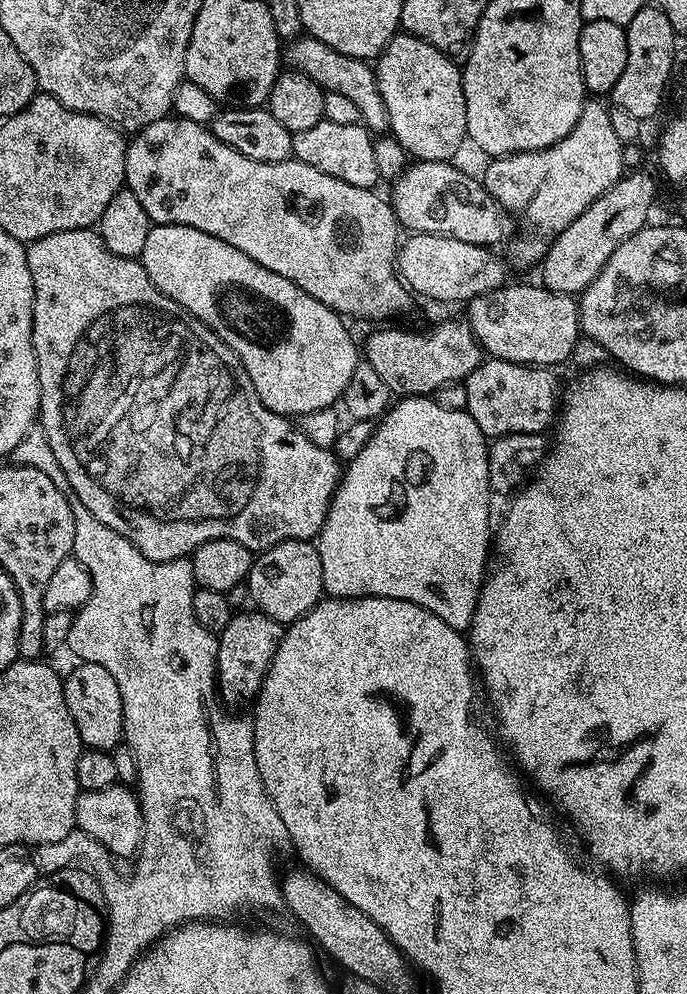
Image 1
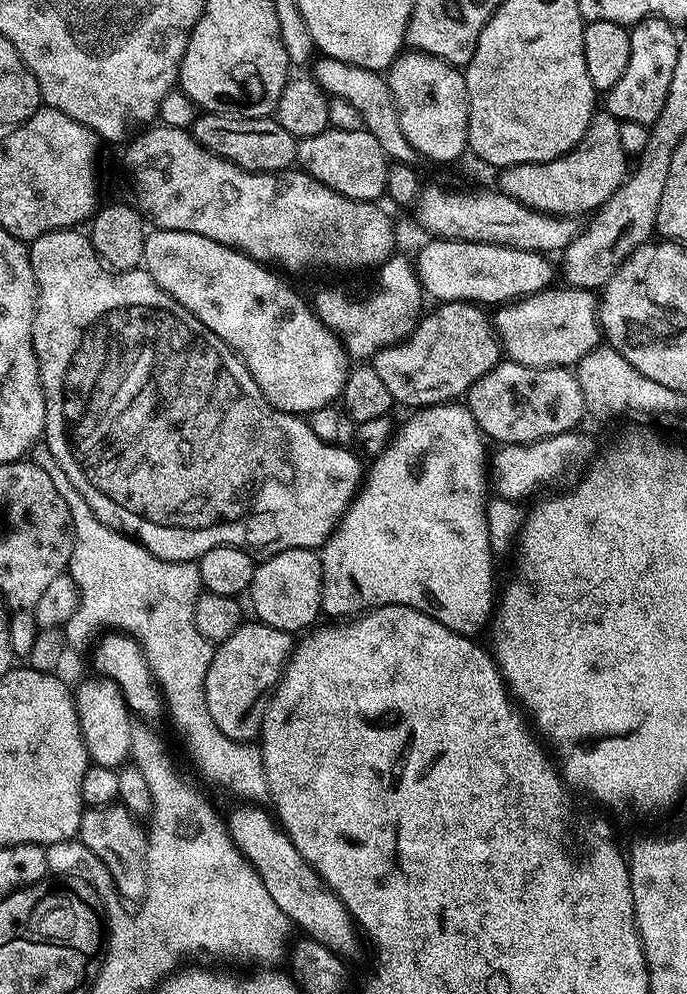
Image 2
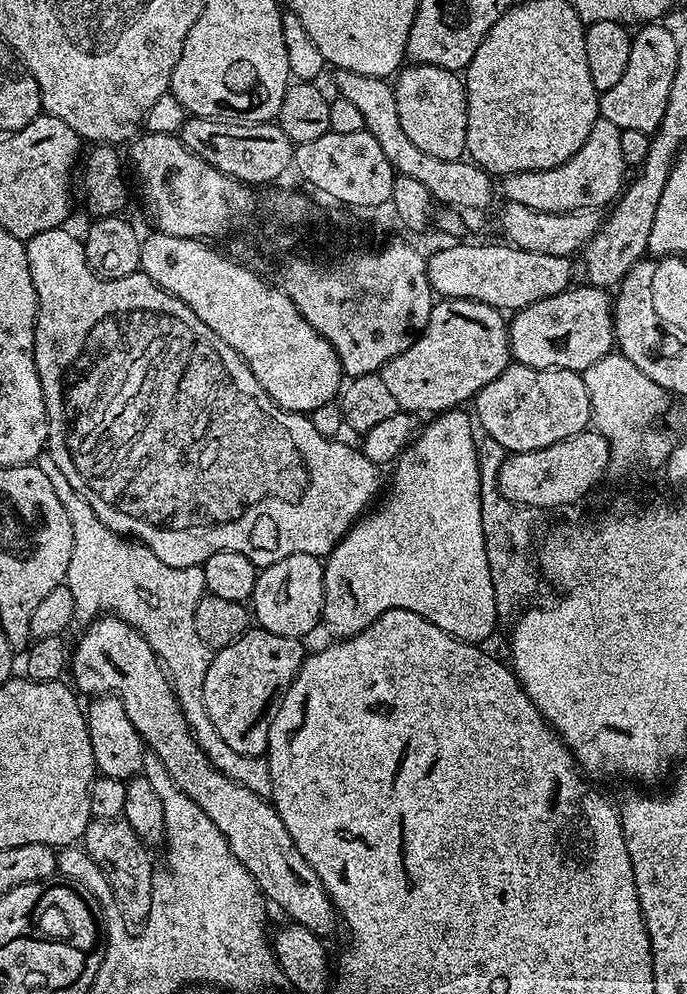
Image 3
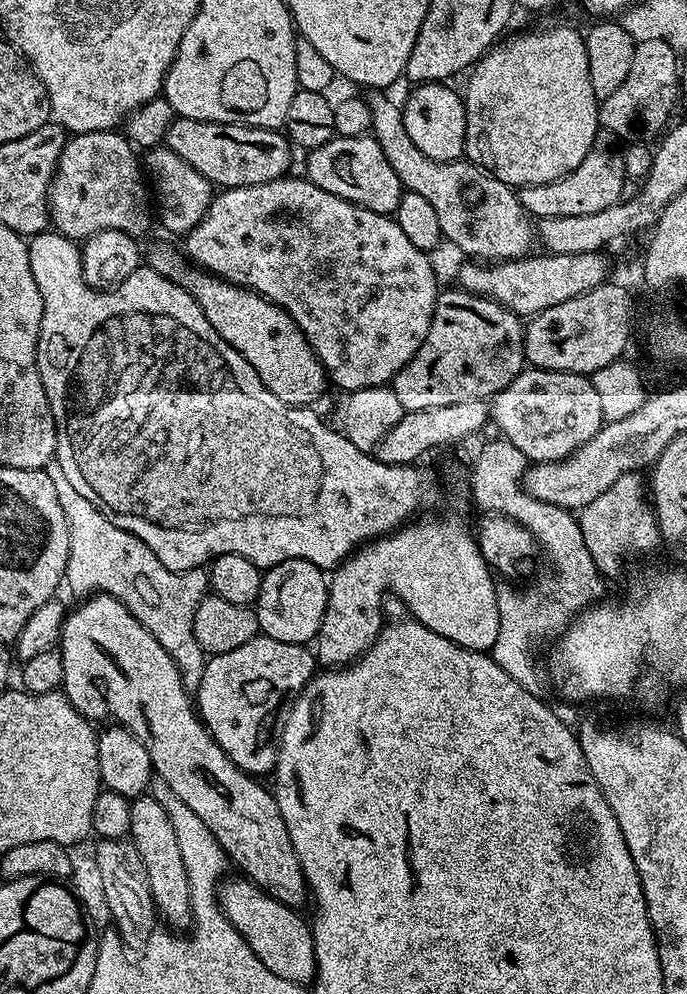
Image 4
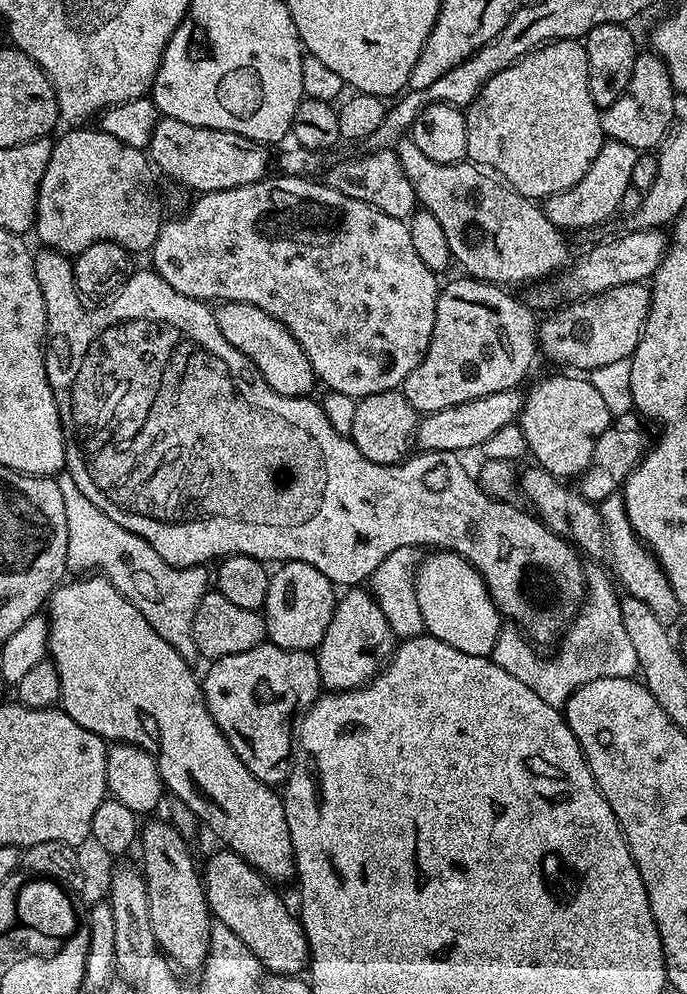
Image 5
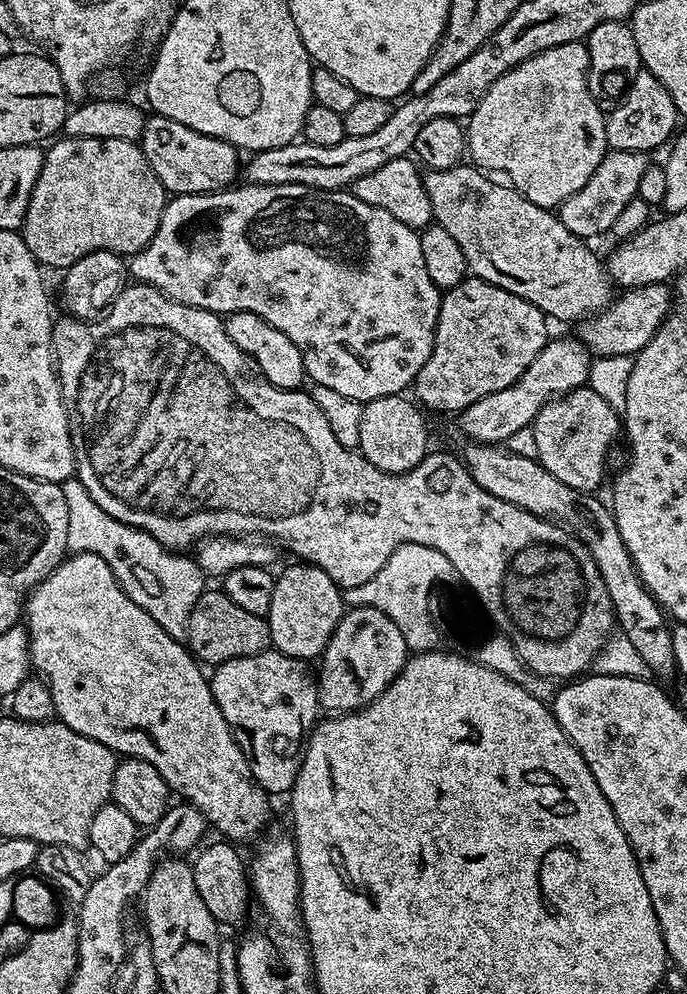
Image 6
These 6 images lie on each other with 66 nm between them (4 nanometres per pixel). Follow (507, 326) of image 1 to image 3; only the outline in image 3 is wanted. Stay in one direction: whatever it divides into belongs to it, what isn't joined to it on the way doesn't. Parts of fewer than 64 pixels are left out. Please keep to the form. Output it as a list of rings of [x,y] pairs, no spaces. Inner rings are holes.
[[[569,286],[564,292],[550,298],[542,298],[530,306],[519,309],[513,320],[507,321],[508,344],[512,347],[512,358],[517,364],[531,368],[565,368],[571,372],[587,373],[588,368],[605,354],[613,351],[612,300],[603,288]]]

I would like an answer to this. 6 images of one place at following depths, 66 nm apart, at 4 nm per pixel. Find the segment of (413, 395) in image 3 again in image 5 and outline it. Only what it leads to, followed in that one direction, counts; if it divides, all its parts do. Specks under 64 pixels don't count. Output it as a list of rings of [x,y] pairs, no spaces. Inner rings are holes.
[[[473,278],[463,279],[452,280],[441,287],[440,297],[436,300],[434,334],[430,338],[430,346],[422,362],[418,362],[418,366],[414,366],[414,370],[410,370],[404,379],[402,391],[417,414],[446,410],[446,406],[458,406],[486,394],[519,389],[524,375],[531,370],[532,363],[538,357],[537,313],[523,299],[515,300],[508,293],[511,291],[499,284]]]

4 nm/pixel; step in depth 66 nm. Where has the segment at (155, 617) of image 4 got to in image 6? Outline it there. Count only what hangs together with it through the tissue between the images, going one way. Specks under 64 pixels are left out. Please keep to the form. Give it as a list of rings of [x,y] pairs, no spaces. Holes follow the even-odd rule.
[[[78,479],[64,481],[66,514],[68,515],[68,552],[98,554],[110,566],[116,581],[131,600],[138,602],[170,638],[183,641],[188,635],[190,610],[206,590],[206,574],[191,555],[162,547],[148,532],[110,518]]]

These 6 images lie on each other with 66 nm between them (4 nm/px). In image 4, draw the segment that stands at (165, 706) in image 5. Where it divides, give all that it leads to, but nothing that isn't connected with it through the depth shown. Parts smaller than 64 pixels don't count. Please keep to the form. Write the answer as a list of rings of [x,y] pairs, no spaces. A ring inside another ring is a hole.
[[[93,594],[65,615],[58,651],[62,654],[64,671],[62,691],[74,710],[93,722],[113,716],[119,727],[135,734],[150,754],[153,773],[164,780],[170,791],[186,802],[202,822],[206,822],[229,861],[235,867],[237,864],[241,868],[239,871],[265,894],[292,909],[299,909],[299,904],[310,896],[308,879],[304,877],[298,854],[290,842],[286,822],[282,822],[275,795],[269,789],[267,792],[254,777],[247,776],[243,772],[245,769],[234,763],[208,733],[189,689],[184,687],[174,658],[166,654],[162,642],[158,642],[158,638],[154,638],[154,634],[150,634],[150,630],[146,630],[146,626],[128,612],[125,604],[112,596]]]

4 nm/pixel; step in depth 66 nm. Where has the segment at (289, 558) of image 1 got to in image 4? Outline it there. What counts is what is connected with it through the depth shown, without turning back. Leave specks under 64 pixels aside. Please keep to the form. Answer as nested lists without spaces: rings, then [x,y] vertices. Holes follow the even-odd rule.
[[[305,560],[275,564],[263,573],[262,586],[254,605],[260,632],[270,638],[278,638],[278,642],[311,645],[320,634],[327,601],[328,580],[321,568]]]

